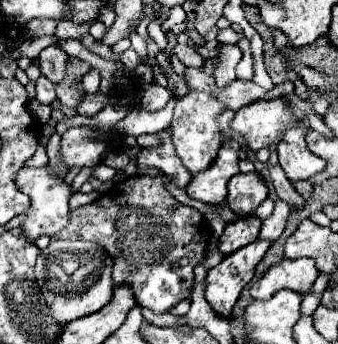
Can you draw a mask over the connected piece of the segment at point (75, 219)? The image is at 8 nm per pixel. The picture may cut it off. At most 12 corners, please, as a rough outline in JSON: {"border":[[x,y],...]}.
{"border":[[135,175],[63,231],[97,241],[115,285],[165,313],[187,299],[211,237],[161,177]]}

